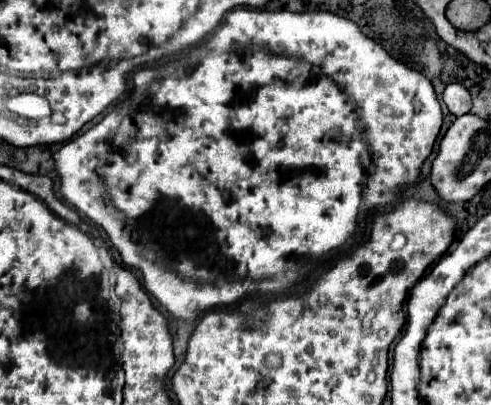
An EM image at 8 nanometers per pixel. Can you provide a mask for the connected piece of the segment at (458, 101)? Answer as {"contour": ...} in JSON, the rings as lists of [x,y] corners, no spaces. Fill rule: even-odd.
{"contour":[[[449,84],[443,92],[443,102],[447,104],[449,112],[455,116],[463,116],[471,110],[471,96],[461,84]]]}

